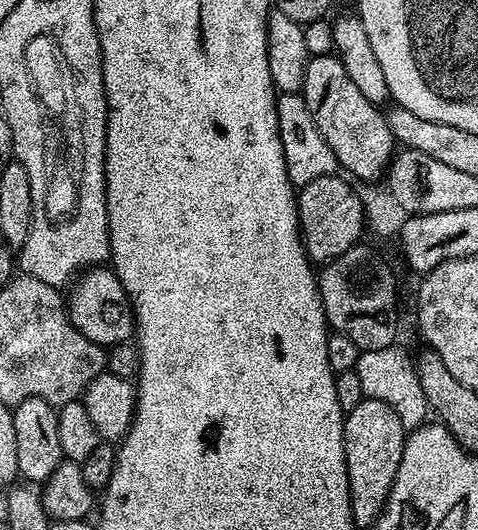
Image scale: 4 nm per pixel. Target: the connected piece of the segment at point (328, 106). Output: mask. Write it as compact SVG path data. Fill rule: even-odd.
M338 56L311 57L307 62L305 83L301 90L309 115L317 123L317 131L333 147L333 155L352 178L375 181L386 174L397 149L395 136L387 125L384 110L361 95L361 90L346 74Z

